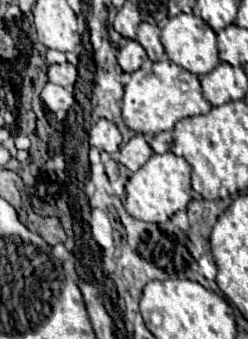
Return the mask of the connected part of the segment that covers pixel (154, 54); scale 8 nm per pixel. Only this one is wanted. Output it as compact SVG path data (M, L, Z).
M142 22L142 24L138 26L138 36L136 36L136 40L144 46L144 50L146 50L148 58L150 58L152 62L158 62L158 60L164 58L164 46L160 44L158 34L160 34L160 28L158 28L156 24Z

